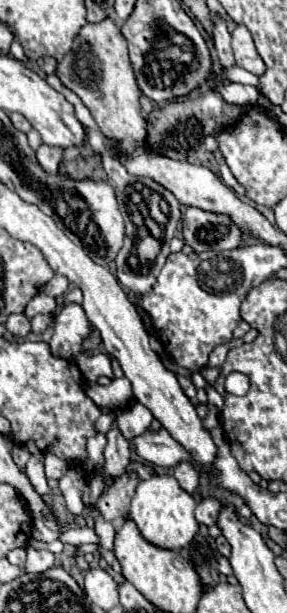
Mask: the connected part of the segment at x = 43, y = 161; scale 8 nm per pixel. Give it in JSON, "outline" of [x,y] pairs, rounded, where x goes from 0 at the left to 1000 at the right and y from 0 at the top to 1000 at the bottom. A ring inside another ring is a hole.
{"outline":[[[143,237],[136,246],[129,246],[129,263],[164,282],[199,282],[213,256],[220,256],[220,243],[206,243],[206,240]]]}

